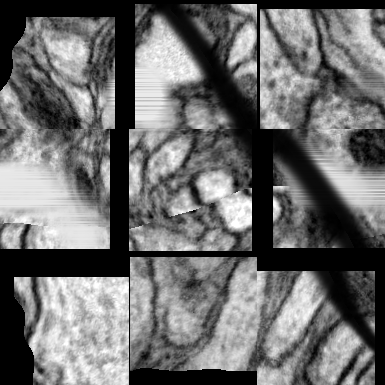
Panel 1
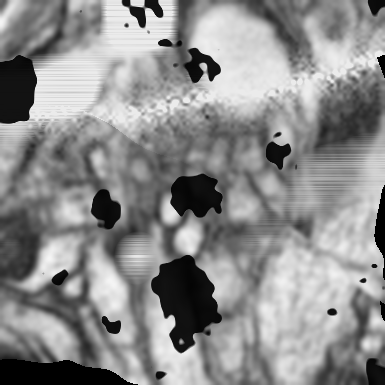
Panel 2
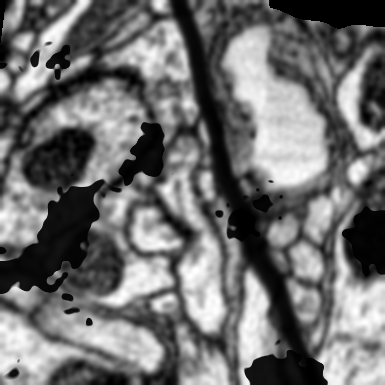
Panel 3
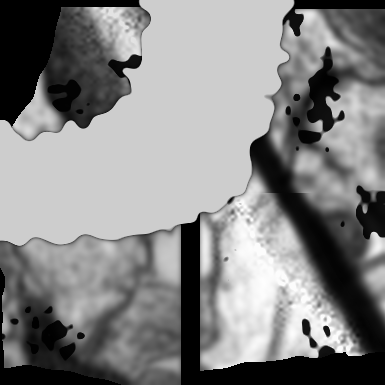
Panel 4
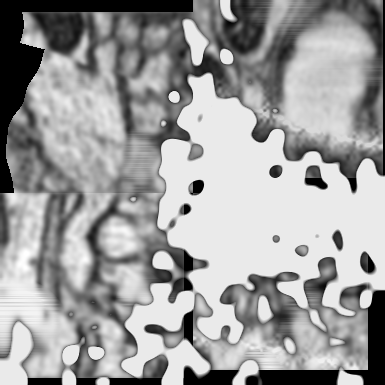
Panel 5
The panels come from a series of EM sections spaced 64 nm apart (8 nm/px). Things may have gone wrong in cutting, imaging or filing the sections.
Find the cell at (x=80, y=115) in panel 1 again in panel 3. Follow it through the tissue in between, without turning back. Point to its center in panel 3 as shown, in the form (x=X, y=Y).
(x=357, y=171)

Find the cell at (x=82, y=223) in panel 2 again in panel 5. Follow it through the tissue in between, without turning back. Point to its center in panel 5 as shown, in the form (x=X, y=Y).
(x=124, y=236)

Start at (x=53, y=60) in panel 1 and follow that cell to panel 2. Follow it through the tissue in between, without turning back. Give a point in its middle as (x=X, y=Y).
(x=329, y=24)

